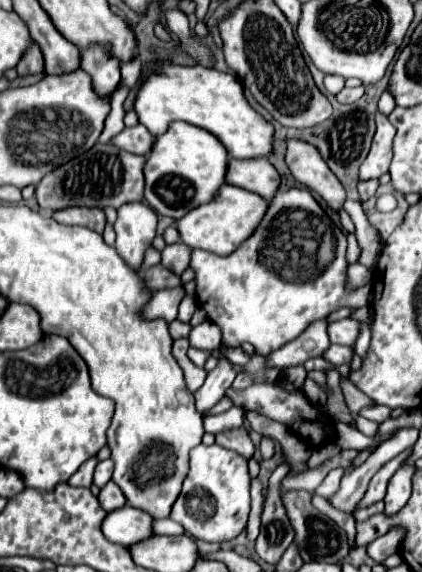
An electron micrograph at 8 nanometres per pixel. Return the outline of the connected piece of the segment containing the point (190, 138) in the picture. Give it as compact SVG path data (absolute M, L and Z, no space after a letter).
M174 121L164 135L156 137L154 147L148 155L148 163L144 165L144 197L156 213L178 221L192 209L216 199L218 189L226 185L226 167L226 147L222 147L222 143L218 143L218 139L210 131L184 121Z

